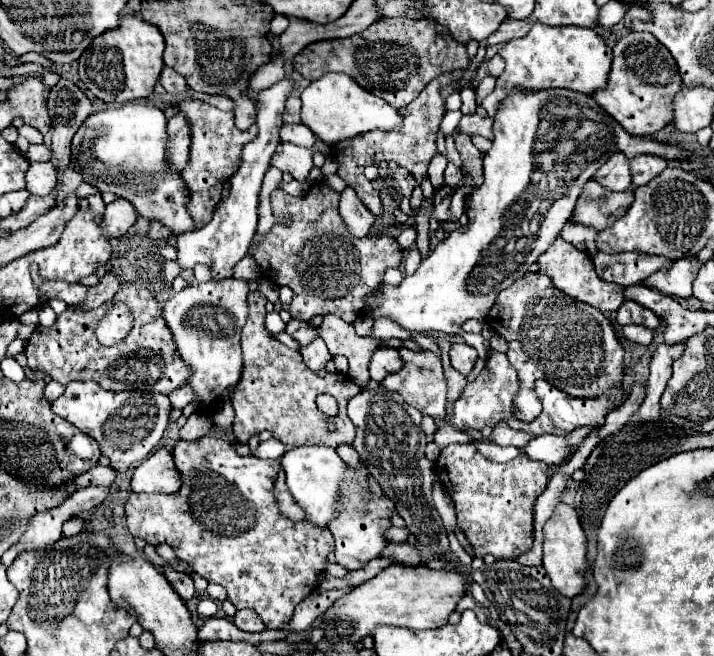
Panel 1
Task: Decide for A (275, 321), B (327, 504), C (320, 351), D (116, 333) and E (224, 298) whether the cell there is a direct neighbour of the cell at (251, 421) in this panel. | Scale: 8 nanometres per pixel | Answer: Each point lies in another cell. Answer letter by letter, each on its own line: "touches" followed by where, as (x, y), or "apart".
A: touches (266, 327)
B: touches (313, 444)
C: touches (305, 363)
D: apart
E: touches (240, 338)

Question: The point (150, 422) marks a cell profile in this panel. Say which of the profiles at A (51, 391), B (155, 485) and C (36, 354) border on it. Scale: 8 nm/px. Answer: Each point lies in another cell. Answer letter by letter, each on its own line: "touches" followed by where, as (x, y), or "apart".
A: touches (60, 395)
B: touches (145, 458)
C: touches (116, 391)

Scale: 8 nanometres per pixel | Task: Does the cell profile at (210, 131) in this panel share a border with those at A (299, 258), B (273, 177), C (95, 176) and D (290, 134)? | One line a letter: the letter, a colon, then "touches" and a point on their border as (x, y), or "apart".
A: apart
B: apart
C: touches (187, 200)
D: apart

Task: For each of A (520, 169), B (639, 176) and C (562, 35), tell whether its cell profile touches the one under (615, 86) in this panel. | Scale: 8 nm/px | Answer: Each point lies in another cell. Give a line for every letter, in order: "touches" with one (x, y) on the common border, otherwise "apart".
A: touches (617, 120)
B: apart
C: touches (608, 75)

